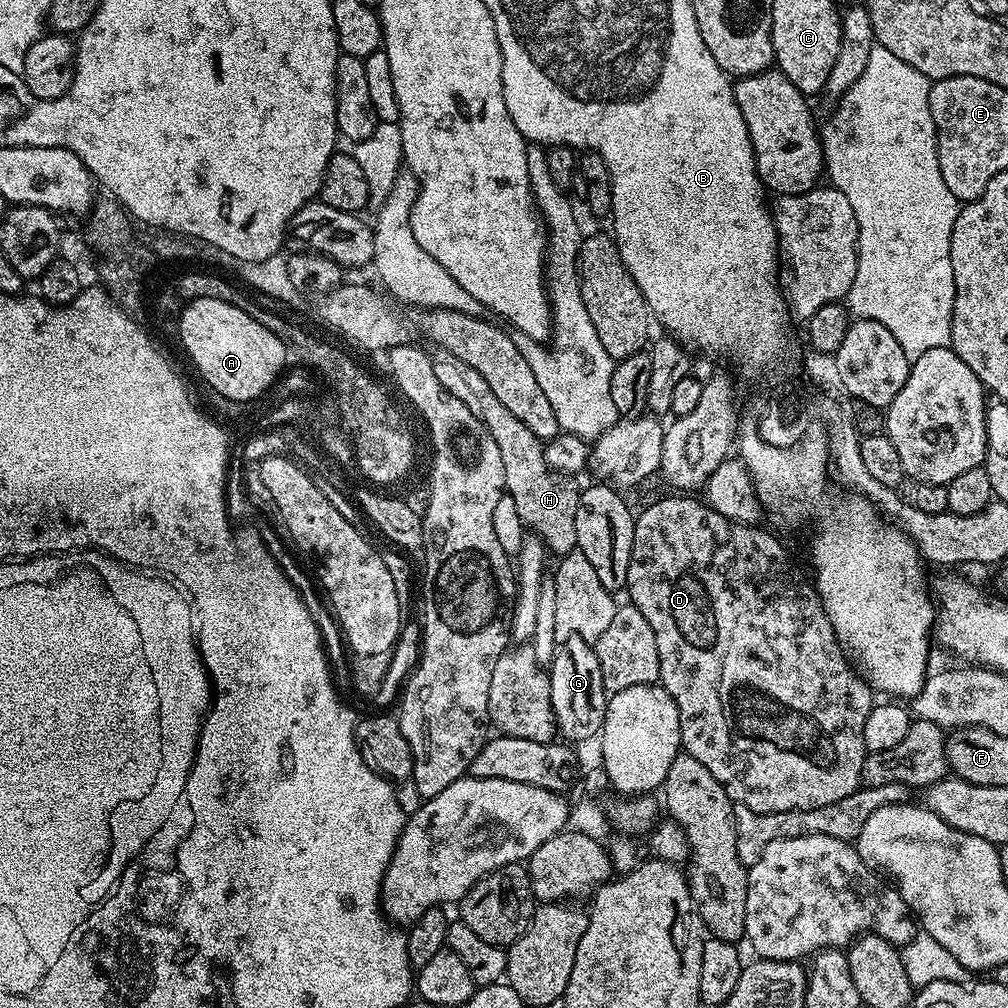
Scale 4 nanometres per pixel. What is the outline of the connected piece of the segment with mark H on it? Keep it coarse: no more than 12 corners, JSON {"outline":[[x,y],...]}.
{"outline":[[443,350],[434,378],[502,454],[506,493],[553,557],[577,551],[581,489],[474,366]]}

